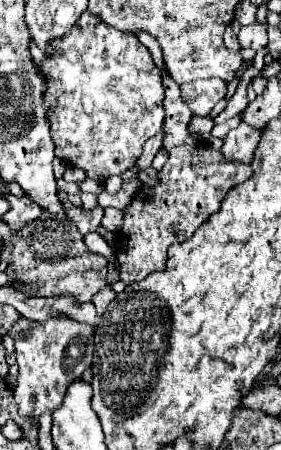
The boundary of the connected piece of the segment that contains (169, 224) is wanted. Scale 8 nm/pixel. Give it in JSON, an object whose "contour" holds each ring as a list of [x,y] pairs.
{"contour":[[[162,72],[162,86],[166,110],[164,148],[168,150],[170,158],[158,172],[158,184],[142,186],[134,194],[132,204],[124,210],[126,222],[116,234],[116,258],[120,264],[120,280],[126,284],[140,282],[146,278],[146,274],[166,266],[168,246],[188,240],[210,214],[218,212],[228,190],[252,176],[250,164],[228,160],[210,144],[190,136],[188,122],[192,116],[190,108],[186,108],[184,100],[180,98],[180,86],[168,76],[168,72]]]}

